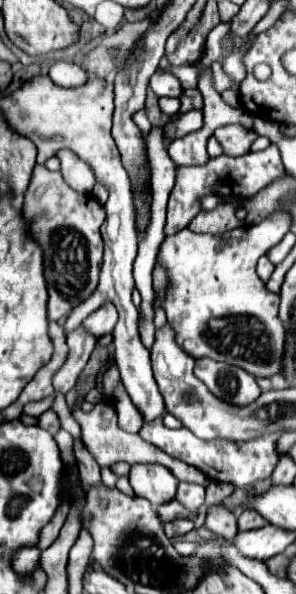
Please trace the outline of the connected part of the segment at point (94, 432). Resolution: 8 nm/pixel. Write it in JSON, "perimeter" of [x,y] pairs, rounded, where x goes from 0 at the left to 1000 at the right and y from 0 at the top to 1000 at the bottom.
{"perimeter":[[[331,677],[311,694],[284,694],[274,687],[257,687],[243,694],[243,700],[257,704],[257,710],[270,714],[277,721],[277,744],[291,744],[291,754],[304,758],[304,764],[318,764],[324,778],[334,785],[378,785],[385,778],[432,778],[432,781],[507,781],[507,778],[527,778],[527,781],[547,781],[561,785],[601,808],[622,808],[622,811],[669,811],[676,818],[703,818],[703,805],[662,791],[655,785],[547,761],[541,754],[527,754],[520,747],[466,737],[466,731],[432,731],[419,727],[405,717],[399,717],[399,704],[392,704],[392,690],[378,687],[378,680],[365,677]]]}

